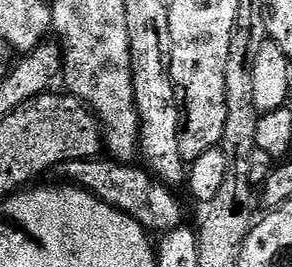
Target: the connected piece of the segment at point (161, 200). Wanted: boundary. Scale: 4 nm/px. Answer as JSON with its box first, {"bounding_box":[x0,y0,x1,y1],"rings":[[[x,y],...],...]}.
{"bounding_box":[69,159,183,235],"rings":[[[117,159],[102,160],[76,161],[69,166],[71,175],[78,180],[75,182],[81,188],[89,191],[93,197],[99,197],[104,204],[126,213],[143,229],[155,229],[158,235],[165,235],[183,224],[182,205],[174,198],[174,193],[170,190],[173,188],[159,183],[145,168],[137,169],[137,164],[123,163]]]}

